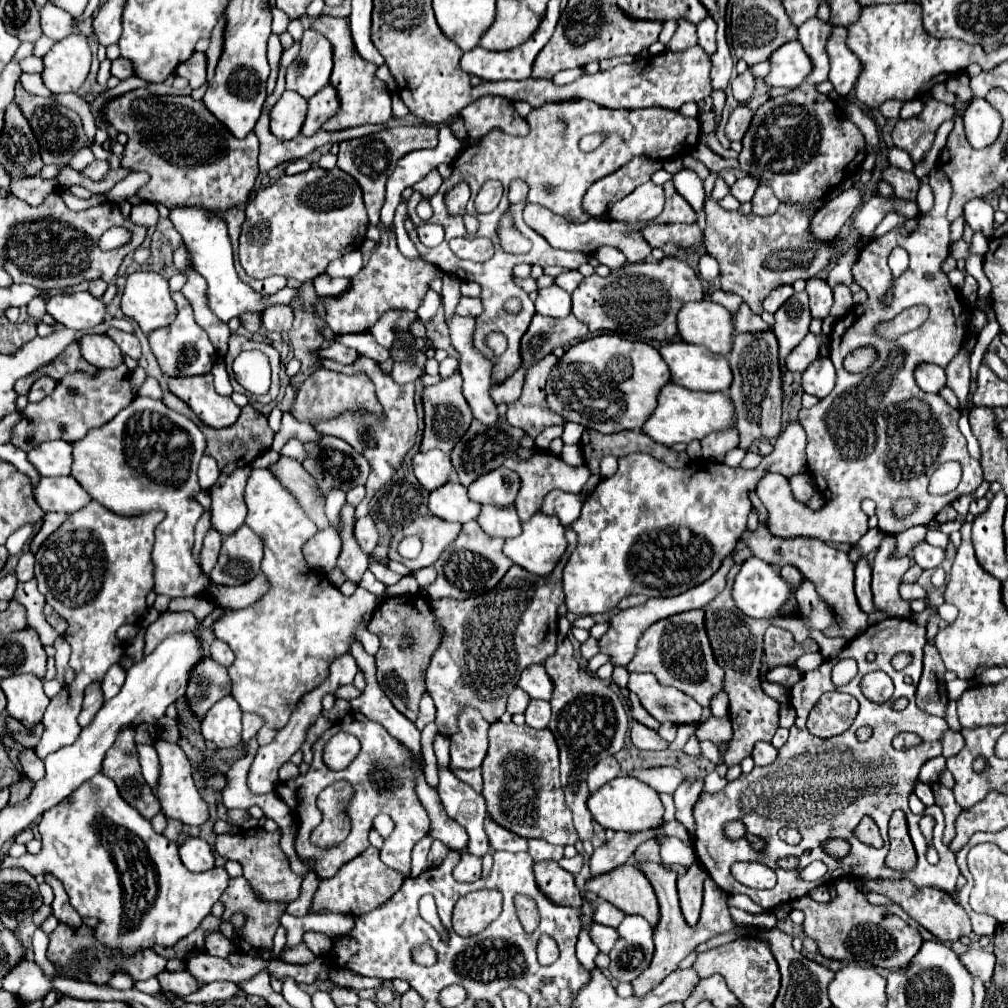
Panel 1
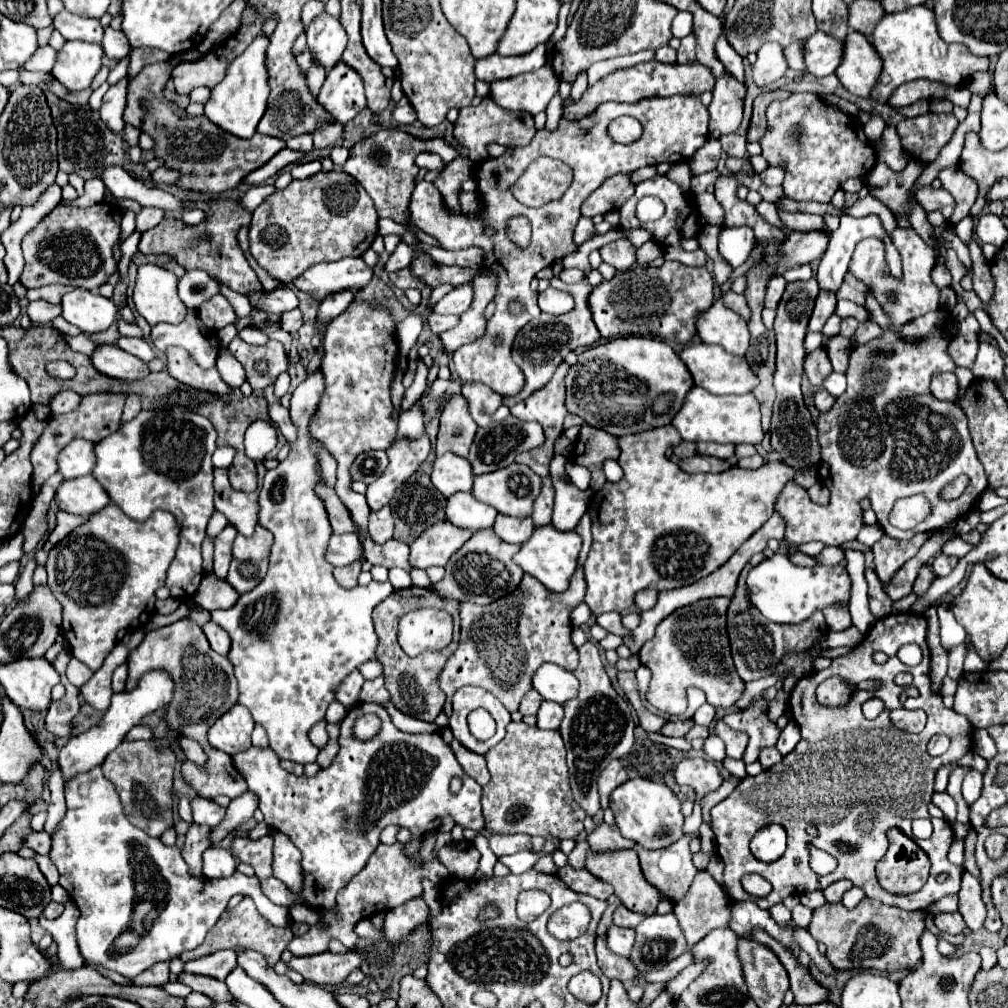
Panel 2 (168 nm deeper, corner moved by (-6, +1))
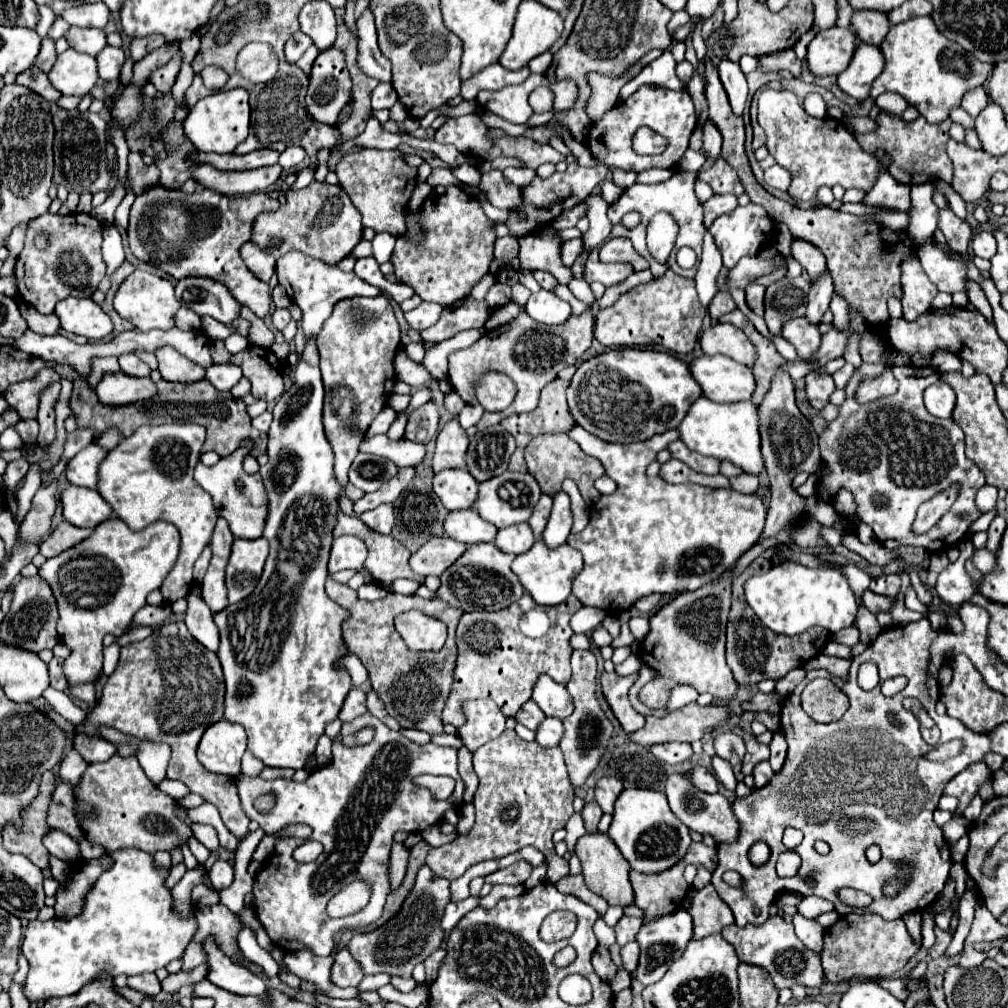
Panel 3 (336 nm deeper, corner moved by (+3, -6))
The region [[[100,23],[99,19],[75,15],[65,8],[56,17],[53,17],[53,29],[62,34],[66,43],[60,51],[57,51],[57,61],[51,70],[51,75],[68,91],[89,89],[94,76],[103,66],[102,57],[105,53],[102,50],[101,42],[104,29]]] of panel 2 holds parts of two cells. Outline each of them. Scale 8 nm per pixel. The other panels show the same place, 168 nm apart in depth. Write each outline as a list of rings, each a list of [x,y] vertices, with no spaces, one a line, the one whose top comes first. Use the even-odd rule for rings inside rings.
[[[65,8],[53,17],[53,29],[59,31],[64,39],[87,43],[101,44],[104,29],[100,23],[99,19],[75,15]]]
[[[66,40],[60,51],[57,51],[57,61],[55,62],[51,75],[68,91],[82,91],[90,88],[92,80],[99,69],[103,66],[103,56],[101,44],[87,43],[80,40]]]

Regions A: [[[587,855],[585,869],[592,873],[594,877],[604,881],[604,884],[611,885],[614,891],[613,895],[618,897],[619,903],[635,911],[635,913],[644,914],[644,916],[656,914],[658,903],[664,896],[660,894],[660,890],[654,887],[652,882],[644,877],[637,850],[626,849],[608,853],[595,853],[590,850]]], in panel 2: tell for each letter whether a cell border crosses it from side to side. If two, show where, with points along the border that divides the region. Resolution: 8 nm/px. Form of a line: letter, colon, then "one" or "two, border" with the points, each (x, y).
A: one

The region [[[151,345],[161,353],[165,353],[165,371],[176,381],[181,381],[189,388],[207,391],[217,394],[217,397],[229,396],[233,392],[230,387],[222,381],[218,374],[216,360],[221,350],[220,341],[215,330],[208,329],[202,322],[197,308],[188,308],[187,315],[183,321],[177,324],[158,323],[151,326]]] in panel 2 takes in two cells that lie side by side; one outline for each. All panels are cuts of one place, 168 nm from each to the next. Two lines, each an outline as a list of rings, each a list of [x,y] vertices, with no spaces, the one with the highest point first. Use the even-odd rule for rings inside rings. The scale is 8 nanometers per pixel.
[[[188,308],[185,319],[180,323],[158,323],[151,326],[150,336],[151,345],[161,353],[165,353],[169,348],[182,348],[195,363],[200,364],[204,369],[216,366],[216,360],[219,356],[218,349],[221,350],[220,341],[217,332],[208,329],[208,326],[202,322],[197,308]]]
[[[169,348],[165,356],[167,361],[164,370],[183,385],[217,394],[217,397],[229,396],[233,392],[233,387],[226,385],[220,378],[217,368],[204,369],[195,363],[184,349]]]

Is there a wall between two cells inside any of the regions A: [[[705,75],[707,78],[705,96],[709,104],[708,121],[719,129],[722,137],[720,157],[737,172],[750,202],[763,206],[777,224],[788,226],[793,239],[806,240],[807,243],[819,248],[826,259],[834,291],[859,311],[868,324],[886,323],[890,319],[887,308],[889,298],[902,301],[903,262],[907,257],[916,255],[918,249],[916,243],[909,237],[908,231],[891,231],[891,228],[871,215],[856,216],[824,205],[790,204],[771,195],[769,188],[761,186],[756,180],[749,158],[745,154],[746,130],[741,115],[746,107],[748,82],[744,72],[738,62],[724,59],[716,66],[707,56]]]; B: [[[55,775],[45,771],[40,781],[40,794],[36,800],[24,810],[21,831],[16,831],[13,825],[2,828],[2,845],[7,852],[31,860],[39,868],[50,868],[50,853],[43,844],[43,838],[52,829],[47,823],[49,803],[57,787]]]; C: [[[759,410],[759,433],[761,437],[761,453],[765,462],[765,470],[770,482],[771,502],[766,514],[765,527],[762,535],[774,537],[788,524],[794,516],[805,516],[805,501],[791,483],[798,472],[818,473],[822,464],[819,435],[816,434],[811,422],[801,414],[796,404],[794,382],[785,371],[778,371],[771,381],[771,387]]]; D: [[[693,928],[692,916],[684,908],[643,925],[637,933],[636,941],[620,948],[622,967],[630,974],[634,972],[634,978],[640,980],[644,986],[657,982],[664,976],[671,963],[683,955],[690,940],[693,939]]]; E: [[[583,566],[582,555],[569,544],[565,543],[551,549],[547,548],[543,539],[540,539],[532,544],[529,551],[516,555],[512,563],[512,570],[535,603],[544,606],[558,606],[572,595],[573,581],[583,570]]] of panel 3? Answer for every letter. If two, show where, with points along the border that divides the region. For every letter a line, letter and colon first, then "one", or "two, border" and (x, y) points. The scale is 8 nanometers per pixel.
A: two, border (717, 66), (717, 75), (726, 93), (728, 104), (740, 117)
B: one
C: one
D: two, border (635, 941), (639, 944), (639, 957), (634, 973)
E: one

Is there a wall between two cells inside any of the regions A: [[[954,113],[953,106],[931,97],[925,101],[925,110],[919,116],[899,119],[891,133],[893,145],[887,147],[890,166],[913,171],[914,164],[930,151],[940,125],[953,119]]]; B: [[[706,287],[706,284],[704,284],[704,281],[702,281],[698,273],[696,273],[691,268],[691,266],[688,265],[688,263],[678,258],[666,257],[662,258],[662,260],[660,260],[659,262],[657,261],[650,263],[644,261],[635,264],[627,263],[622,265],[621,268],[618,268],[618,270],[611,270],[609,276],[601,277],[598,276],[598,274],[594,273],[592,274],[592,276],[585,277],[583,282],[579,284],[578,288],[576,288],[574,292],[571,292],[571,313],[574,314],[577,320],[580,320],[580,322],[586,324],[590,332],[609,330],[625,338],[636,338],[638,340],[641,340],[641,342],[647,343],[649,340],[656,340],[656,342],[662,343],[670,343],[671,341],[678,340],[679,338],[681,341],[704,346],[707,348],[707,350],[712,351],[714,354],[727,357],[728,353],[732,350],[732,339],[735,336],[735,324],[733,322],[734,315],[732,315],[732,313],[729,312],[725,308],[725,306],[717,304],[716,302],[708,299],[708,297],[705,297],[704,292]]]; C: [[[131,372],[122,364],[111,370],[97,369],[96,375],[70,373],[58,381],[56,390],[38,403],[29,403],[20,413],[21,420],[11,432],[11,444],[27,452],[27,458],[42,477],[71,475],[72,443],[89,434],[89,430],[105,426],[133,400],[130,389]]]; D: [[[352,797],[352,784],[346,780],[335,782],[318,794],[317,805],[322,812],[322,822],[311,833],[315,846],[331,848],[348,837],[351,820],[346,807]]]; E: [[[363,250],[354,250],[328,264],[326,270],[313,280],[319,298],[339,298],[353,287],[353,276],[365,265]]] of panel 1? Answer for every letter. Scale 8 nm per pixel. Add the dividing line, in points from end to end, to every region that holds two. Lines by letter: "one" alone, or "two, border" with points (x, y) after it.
A: two, border (892, 145), (905, 149), (914, 163)
B: two, border (707, 297), (699, 301), (688, 301), (678, 311), (676, 314), (676, 327), (679, 337)
C: two, border (71, 443), (62, 439), (43, 441), (27, 453)
D: one
E: two, border (322, 273), (329, 277), (350, 277), (352, 279)

